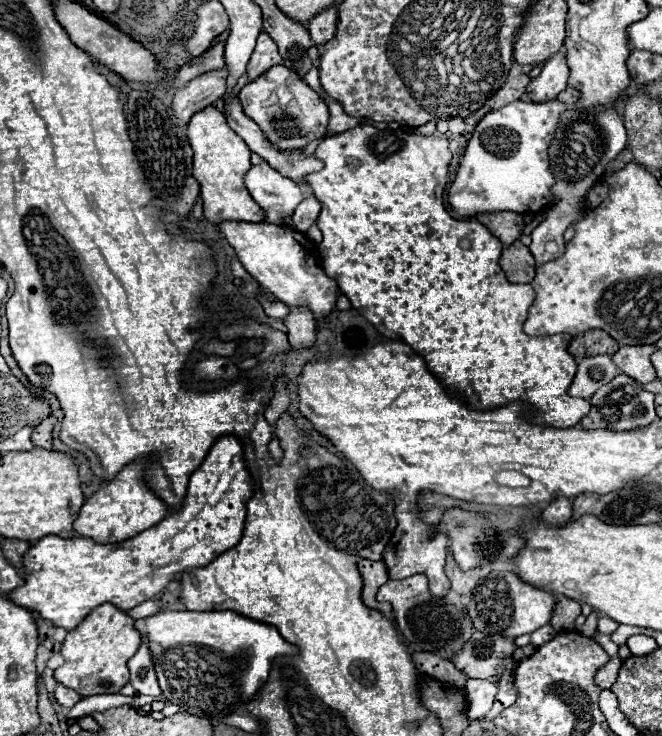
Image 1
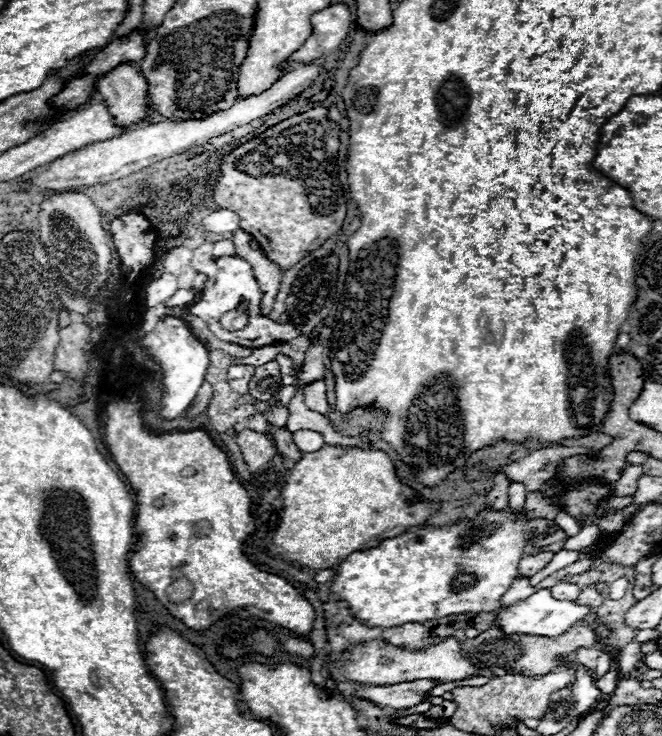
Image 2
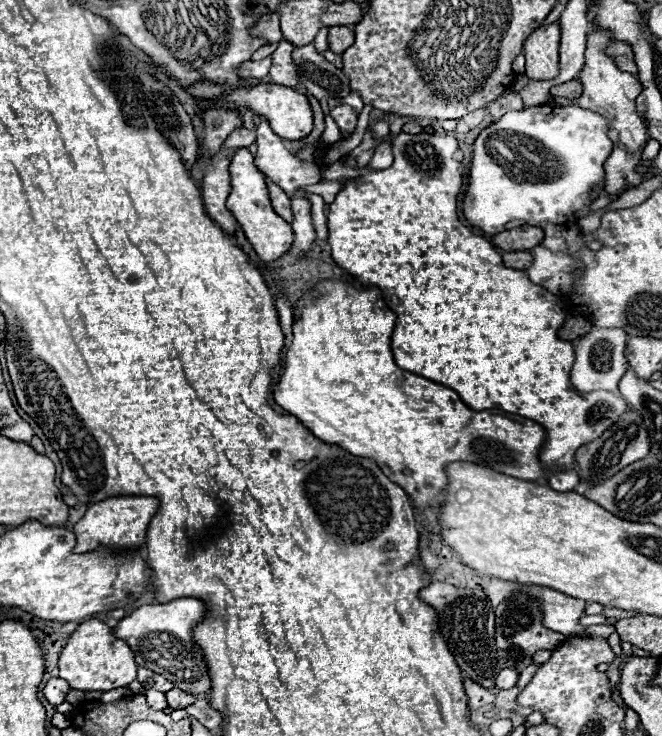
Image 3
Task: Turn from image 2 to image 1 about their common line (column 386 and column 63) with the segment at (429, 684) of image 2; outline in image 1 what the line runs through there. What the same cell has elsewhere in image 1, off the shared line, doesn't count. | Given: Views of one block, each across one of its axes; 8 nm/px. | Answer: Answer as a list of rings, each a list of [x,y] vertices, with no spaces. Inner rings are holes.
[[[56,686],[56,690],[54,690],[54,698],[56,698],[56,702],[60,704],[60,706],[64,706],[64,708],[72,708],[78,700],[82,700],[82,696],[80,694],[76,694],[74,690],[68,690],[66,686]]]

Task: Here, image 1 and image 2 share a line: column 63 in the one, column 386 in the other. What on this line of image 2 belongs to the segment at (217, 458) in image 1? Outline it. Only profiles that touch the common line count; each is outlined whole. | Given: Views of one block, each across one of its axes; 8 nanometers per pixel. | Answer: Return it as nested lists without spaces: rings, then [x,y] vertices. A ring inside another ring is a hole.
[[[492,506],[482,510],[474,520],[460,520],[452,526],[434,526],[418,528],[402,536],[386,538],[376,548],[362,552],[352,552],[338,568],[332,580],[332,592],[350,604],[352,614],[366,622],[370,628],[394,628],[406,622],[428,622],[444,618],[450,614],[468,614],[468,612],[498,612],[502,608],[500,598],[518,578],[518,562],[522,558],[526,542],[534,540],[534,546],[548,546],[554,542],[566,542],[568,536],[562,528],[554,534],[544,536],[550,528],[544,518],[528,518],[524,512],[516,514],[508,508],[494,510]]]

